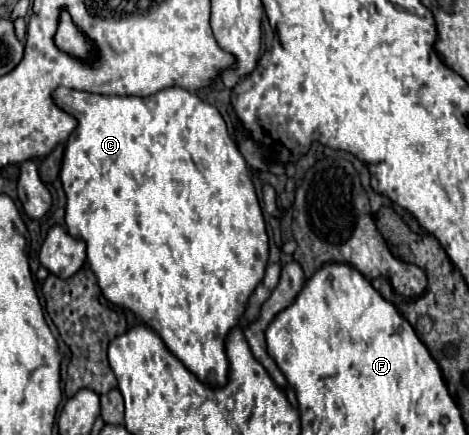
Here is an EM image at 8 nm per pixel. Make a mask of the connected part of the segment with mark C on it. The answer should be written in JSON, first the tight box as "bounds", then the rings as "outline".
{"bounds":[53,87,269,387],"outline":[[[57,87],[53,91],[53,101],[59,109],[73,115],[77,119],[77,127],[71,133],[63,165],[61,165],[61,183],[67,195],[67,209],[65,209],[65,223],[67,231],[83,239],[87,243],[87,261],[93,269],[97,283],[103,295],[125,309],[131,309],[135,315],[141,317],[149,327],[153,327],[167,349],[193,373],[201,383],[211,387],[223,387],[227,383],[227,357],[225,357],[225,337],[231,327],[239,325],[241,315],[245,311],[247,299],[253,289],[261,283],[267,257],[269,257],[269,241],[265,233],[265,221],[261,215],[261,207],[255,195],[253,181],[249,177],[247,163],[235,141],[227,133],[227,125],[217,111],[217,107],[206,101],[201,101],[198,95],[193,95],[181,87],[169,87],[149,97],[135,97],[135,95],[102,95],[89,91],[75,91],[67,87]]]}

